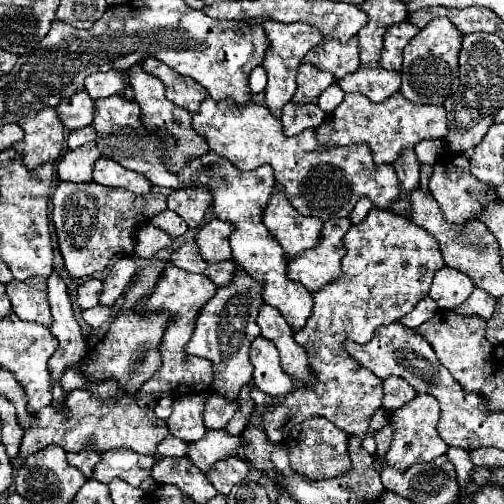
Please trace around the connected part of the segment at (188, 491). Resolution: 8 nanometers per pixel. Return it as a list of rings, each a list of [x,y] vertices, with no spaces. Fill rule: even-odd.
[[[164,457],[162,463],[152,467],[152,477],[162,485],[178,487],[194,503],[206,503],[218,495],[214,487],[210,487],[206,475],[198,471],[198,467],[194,467],[194,463],[190,463],[186,457]]]

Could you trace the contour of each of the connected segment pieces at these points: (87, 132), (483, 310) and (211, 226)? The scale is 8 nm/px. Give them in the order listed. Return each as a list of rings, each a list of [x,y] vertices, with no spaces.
[[[88,125],[88,127],[82,127],[82,129],[72,131],[72,133],[68,135],[68,139],[66,139],[66,145],[68,145],[68,149],[78,149],[78,147],[94,141],[96,137],[98,137],[98,135],[96,135],[94,127]]]
[[[474,289],[472,295],[456,309],[452,309],[458,315],[478,315],[482,319],[490,319],[490,315],[494,313],[494,303],[496,299],[492,295],[488,295],[482,289]]]
[[[210,219],[200,227],[196,243],[200,247],[200,255],[206,261],[224,261],[230,259],[230,243],[228,237],[234,231],[234,225],[220,219]]]

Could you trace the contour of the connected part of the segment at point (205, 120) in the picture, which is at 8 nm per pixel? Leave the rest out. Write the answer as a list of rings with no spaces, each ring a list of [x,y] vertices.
[[[206,97],[202,101],[200,113],[192,115],[194,127],[206,135],[210,149],[218,153],[220,157],[226,157],[230,163],[236,165],[240,171],[250,171],[260,165],[270,165],[274,169],[274,177],[278,187],[286,193],[290,205],[306,217],[318,217],[320,221],[326,219],[342,219],[348,217],[354,205],[358,203],[360,197],[368,197],[374,207],[390,211],[390,207],[400,199],[400,183],[396,177],[396,171],[392,165],[376,165],[372,159],[371,151],[365,145],[348,145],[348,146],[328,146],[324,147],[316,135],[314,129],[306,129],[296,137],[284,137],[282,135],[282,123],[270,111],[254,101],[248,101],[246,105],[236,105],[232,99],[224,101],[214,101]]]

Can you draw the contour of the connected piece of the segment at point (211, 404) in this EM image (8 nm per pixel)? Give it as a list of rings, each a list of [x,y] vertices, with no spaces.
[[[212,395],[204,401],[204,415],[202,415],[202,421],[204,421],[204,427],[208,431],[216,431],[216,429],[224,429],[226,423],[232,419],[234,411],[238,409],[238,403],[236,401],[230,401],[226,403],[226,399],[222,399],[220,395]]]

